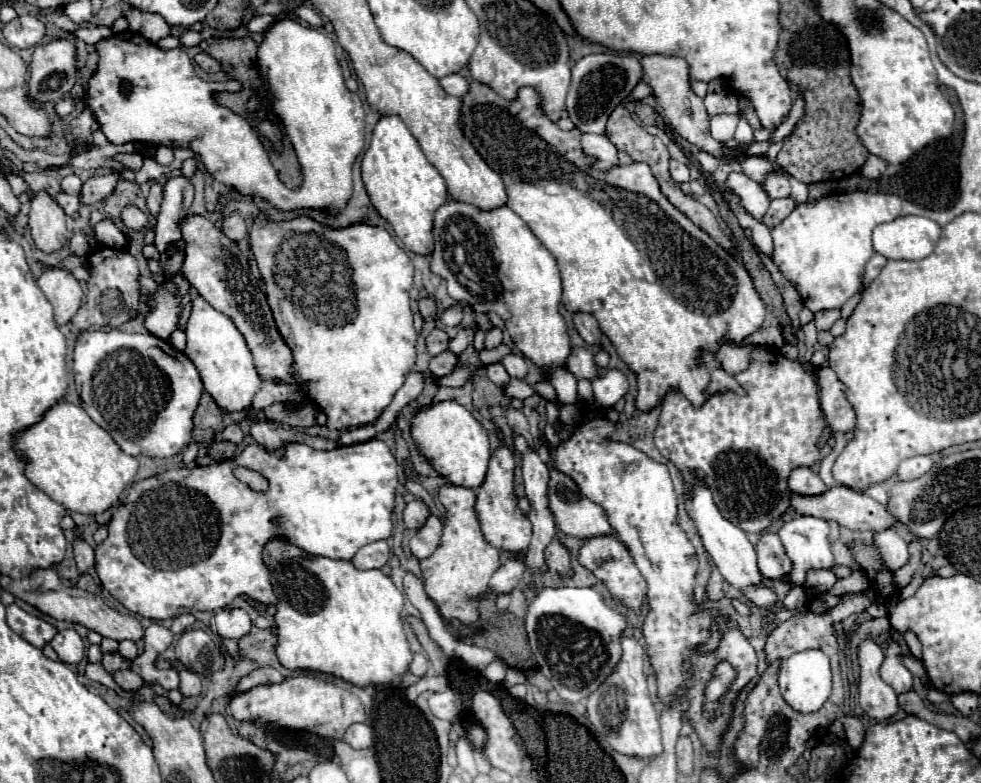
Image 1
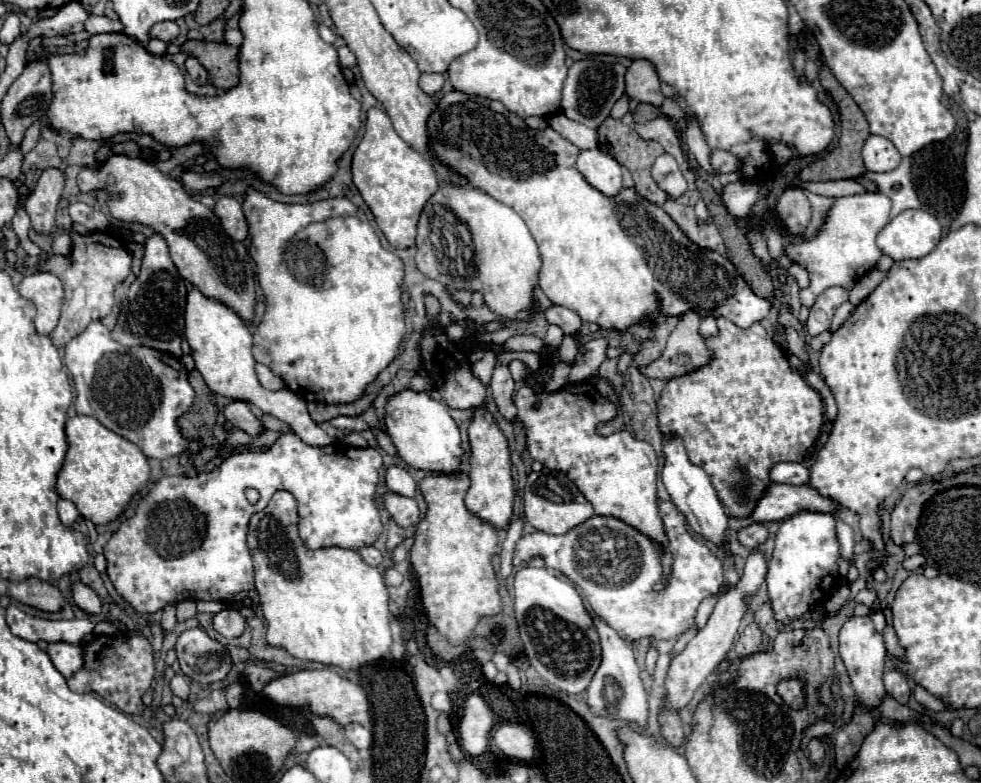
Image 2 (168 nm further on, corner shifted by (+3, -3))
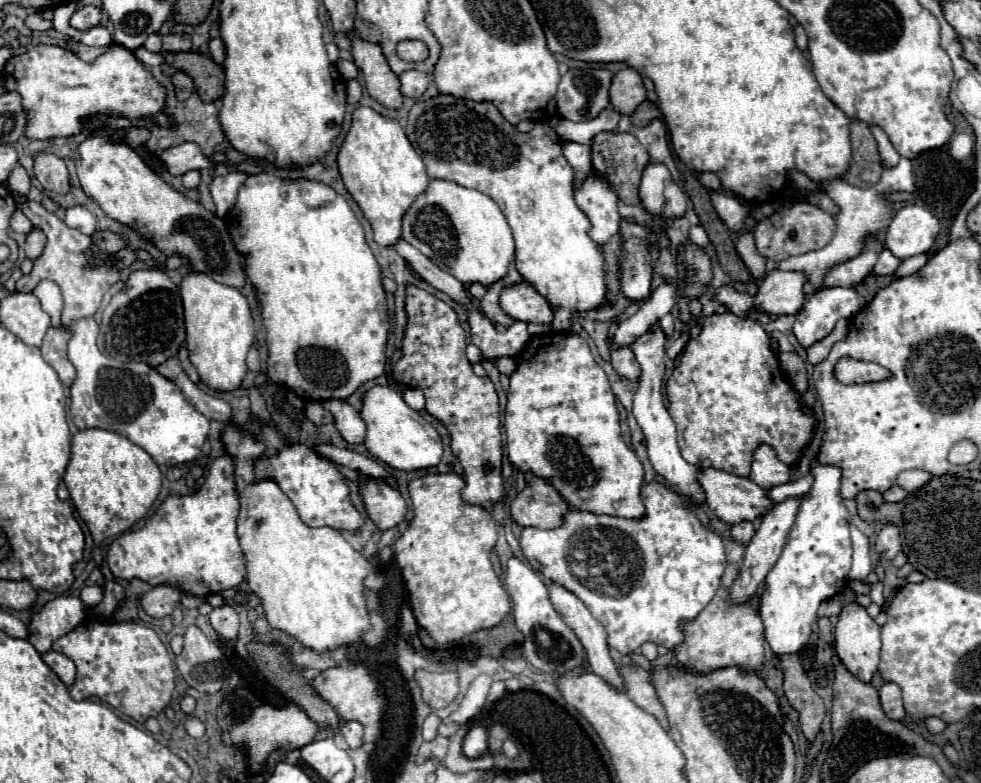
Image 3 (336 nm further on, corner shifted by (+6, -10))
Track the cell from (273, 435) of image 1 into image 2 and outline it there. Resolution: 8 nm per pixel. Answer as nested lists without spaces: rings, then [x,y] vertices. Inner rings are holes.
[[[231,401],[231,403],[227,403],[223,407],[223,415],[235,427],[239,427],[239,429],[251,433],[251,435],[261,433],[261,421],[253,415],[253,411],[251,411],[247,401]]]

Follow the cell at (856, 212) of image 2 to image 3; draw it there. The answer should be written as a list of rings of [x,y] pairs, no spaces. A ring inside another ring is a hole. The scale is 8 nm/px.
[[[876,236],[876,240],[872,240],[872,244],[868,244],[868,248],[864,248],[864,252],[860,252],[860,256],[846,260],[844,264],[838,264],[836,268],[830,268],[822,280],[822,286],[824,288],[854,286],[854,284],[862,282],[872,272],[882,250],[884,250],[884,244]]]

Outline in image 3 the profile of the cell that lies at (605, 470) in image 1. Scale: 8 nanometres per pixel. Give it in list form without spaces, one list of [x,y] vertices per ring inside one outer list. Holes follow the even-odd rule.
[[[564,334],[562,342],[558,344],[544,344],[540,346],[540,350],[524,350],[522,358],[526,362],[520,362],[520,366],[516,368],[516,372],[510,376],[510,390],[508,390],[508,406],[506,406],[506,414],[504,414],[504,426],[506,426],[506,440],[508,440],[508,456],[510,462],[520,468],[520,470],[530,470],[536,476],[548,480],[562,496],[564,500],[574,508],[574,510],[586,510],[592,514],[608,514],[608,516],[620,516],[620,518],[644,518],[644,504],[640,500],[640,488],[644,486],[644,468],[640,458],[636,456],[636,452],[632,452],[622,436],[620,436],[620,422],[618,422],[618,410],[616,410],[616,402],[614,402],[614,394],[610,390],[608,378],[604,374],[604,370],[594,362],[592,352],[586,344],[584,338],[576,336],[576,334]]]

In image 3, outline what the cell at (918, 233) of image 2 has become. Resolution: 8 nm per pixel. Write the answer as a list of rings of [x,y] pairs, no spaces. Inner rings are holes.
[[[906,206],[898,210],[886,230],[884,246],[900,260],[924,254],[932,248],[940,232],[938,220],[922,206]]]

